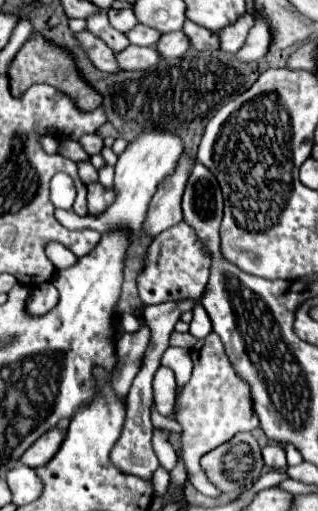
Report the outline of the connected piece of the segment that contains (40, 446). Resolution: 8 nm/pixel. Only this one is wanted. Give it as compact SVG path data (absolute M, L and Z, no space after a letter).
M51 428L49 432L45 432L45 436L41 436L41 440L35 440L35 444L25 450L21 462L31 468L39 468L41 464L47 464L53 458L53 454L59 450L61 440L63 440L63 430Z

